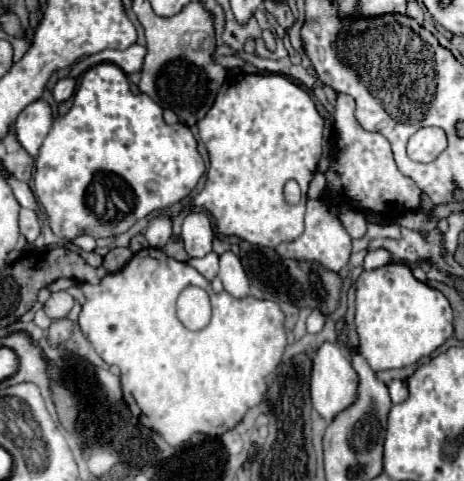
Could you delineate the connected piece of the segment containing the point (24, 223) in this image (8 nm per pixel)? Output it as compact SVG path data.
M26 208L20 210L20 232L26 236L26 240L30 244L38 238L40 224L38 224L38 218L36 218L34 210L26 210Z

